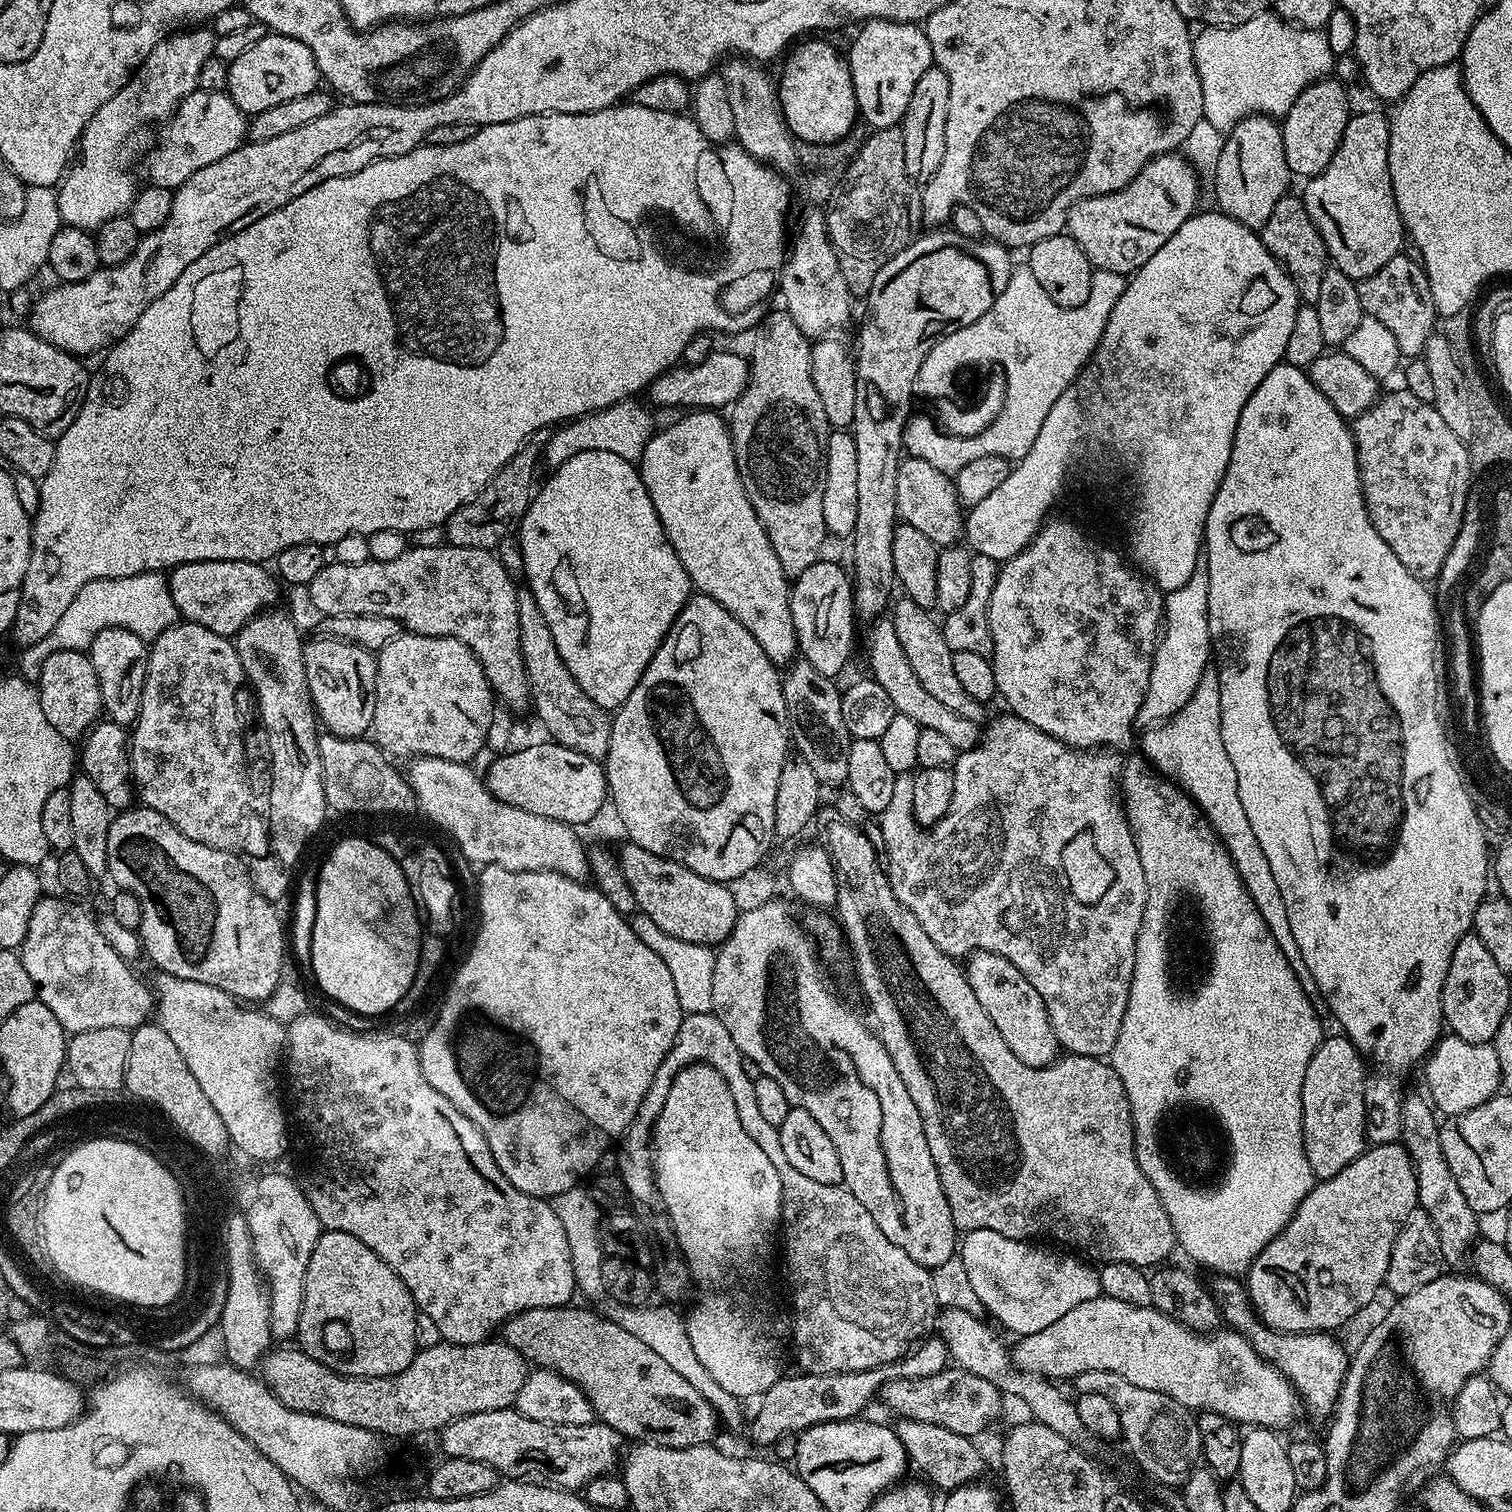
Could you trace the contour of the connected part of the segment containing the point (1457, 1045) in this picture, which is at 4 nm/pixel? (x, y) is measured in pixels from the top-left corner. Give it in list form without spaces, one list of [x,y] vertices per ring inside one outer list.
[[[1445,1035],[1428,1053],[1423,1068],[1424,1080],[1428,1083],[1427,1095],[1435,1111],[1445,1117],[1457,1116],[1466,1110],[1474,1110],[1474,1106],[1482,1106],[1482,1102],[1497,1095],[1502,1088],[1498,1054],[1492,1044],[1471,1044],[1457,1036]]]

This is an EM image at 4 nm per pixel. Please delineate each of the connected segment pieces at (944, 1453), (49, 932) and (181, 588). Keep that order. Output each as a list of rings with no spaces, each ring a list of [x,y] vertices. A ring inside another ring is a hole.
[[[897,1419],[894,1427],[896,1436],[908,1455],[909,1465],[917,1468],[929,1485],[937,1489],[951,1490],[961,1488],[963,1484],[976,1482],[984,1472],[984,1460],[976,1449],[977,1441],[971,1436],[954,1434],[954,1430],[946,1430],[942,1426],[934,1426],[930,1422],[914,1422],[913,1420]]]
[[[42,898],[36,904],[34,914],[30,918],[30,926],[26,938],[18,951],[22,962],[26,966],[26,974],[36,987],[36,995],[46,1006],[58,1022],[62,1022],[65,1033],[81,1032],[82,1030],[106,1030],[106,1026],[118,1026],[135,1030],[149,1019],[154,1012],[154,992],[147,984],[144,985],[132,973],[133,965],[127,960],[118,958],[110,942],[102,938],[99,923],[88,917],[88,912],[83,908],[83,903],[72,898],[64,900],[48,900]]]
[[[237,560],[180,564],[167,573],[168,589],[174,598],[177,613],[185,621],[232,638],[261,612],[271,609],[275,605],[272,603],[280,596],[281,585],[277,577],[266,569],[264,564]]]

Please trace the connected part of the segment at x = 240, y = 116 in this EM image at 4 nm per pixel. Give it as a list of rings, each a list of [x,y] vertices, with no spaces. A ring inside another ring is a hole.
[[[227,91],[192,92],[176,107],[172,119],[167,121],[165,128],[168,129],[165,130],[164,137],[157,142],[156,149],[148,156],[147,183],[173,190],[181,188],[186,178],[190,178],[190,174],[198,174],[202,166],[210,166],[210,162],[218,162],[218,158],[226,158],[226,154],[234,154],[234,150],[241,148],[246,142],[249,123],[249,117],[230,99]]]

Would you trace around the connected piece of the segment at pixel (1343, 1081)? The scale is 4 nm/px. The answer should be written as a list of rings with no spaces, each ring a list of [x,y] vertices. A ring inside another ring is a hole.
[[[1328,1042],[1321,1043],[1314,1058],[1310,1058],[1310,1066],[1306,1066],[1306,1078],[1302,1082],[1302,1138],[1306,1162],[1310,1162],[1310,1170],[1317,1181],[1342,1174],[1366,1147],[1365,1061],[1359,1052],[1347,1051],[1340,1056],[1339,1050],[1331,1048]]]

